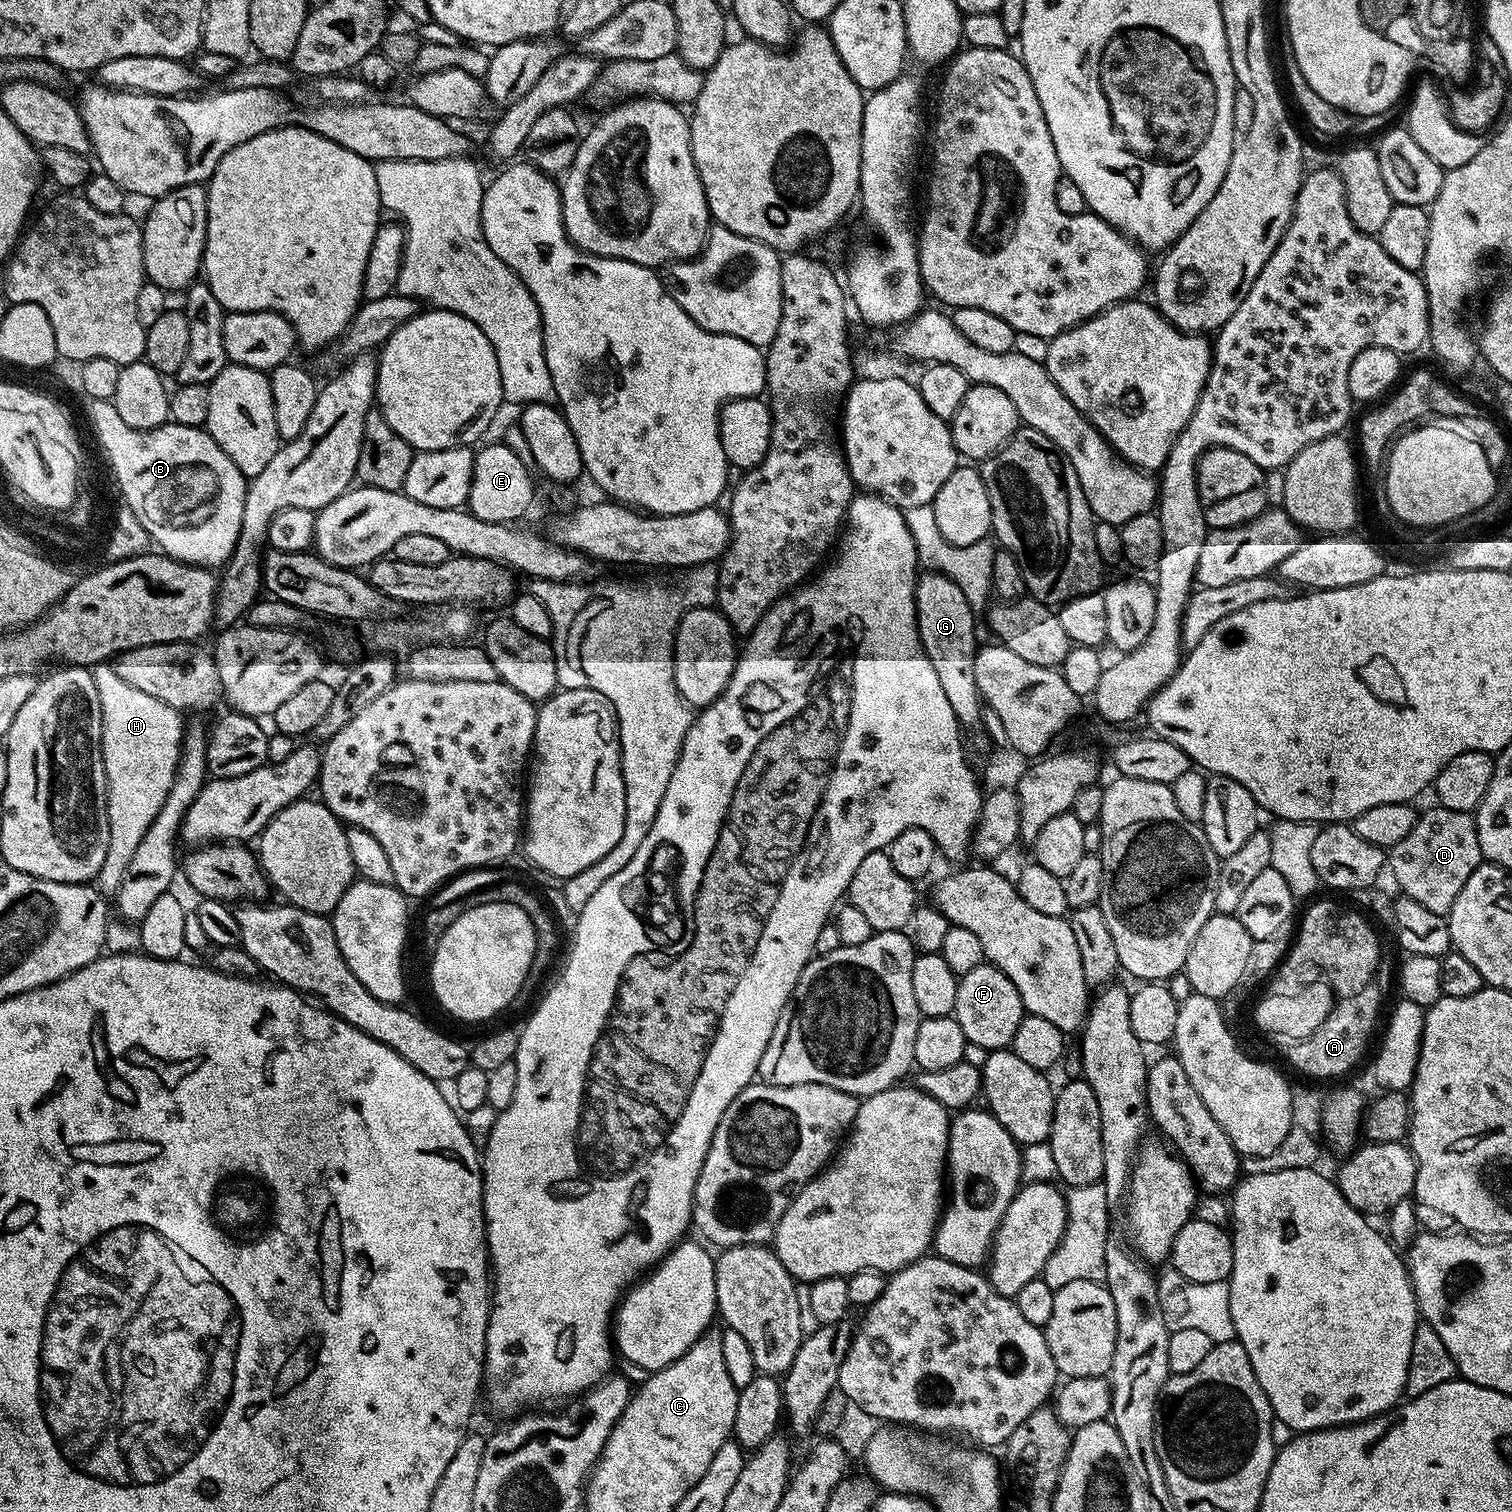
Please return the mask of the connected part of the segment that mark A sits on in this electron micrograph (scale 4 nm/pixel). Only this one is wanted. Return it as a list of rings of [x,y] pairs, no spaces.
[[[1379,983],[1362,986],[1358,994],[1341,996],[1326,1014],[1326,1022],[1301,1040],[1291,1041],[1284,1056],[1304,1076],[1313,1076],[1316,1080],[1328,1080],[1331,1076],[1344,1076],[1364,1056],[1368,1048],[1368,1039],[1376,1028],[1376,1019],[1380,1016]]]

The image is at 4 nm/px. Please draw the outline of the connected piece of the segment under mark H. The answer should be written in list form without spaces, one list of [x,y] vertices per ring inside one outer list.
[[[111,663],[91,665],[94,686],[98,686],[98,702],[102,702],[102,742],[100,748],[104,752],[104,769],[108,779],[108,825],[110,826],[110,842],[106,850],[106,862],[102,862],[102,870],[98,884],[105,893],[115,893],[122,882],[122,874],[126,874],[126,866],[130,866],[130,858],[134,858],[134,850],[138,850],[138,842],[150,830],[150,822],[162,810],[162,802],[166,802],[166,794],[170,794],[170,786],[174,782],[176,767],[180,761],[180,750],[184,746],[186,720],[175,708],[166,706],[166,702],[158,702],[158,698],[150,698],[150,694],[142,694],[142,690],[134,690],[127,682],[118,678],[115,667]]]

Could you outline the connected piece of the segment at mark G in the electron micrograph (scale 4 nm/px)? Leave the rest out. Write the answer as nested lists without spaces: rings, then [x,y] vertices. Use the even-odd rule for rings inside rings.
[[[928,570],[917,579],[916,621],[920,641],[926,658],[930,658],[930,666],[934,666],[934,674],[938,674],[938,682],[950,702],[950,710],[954,710],[956,721],[961,726],[980,724],[982,697],[974,678],[974,658],[978,647],[976,616],[970,602],[966,602],[966,594],[962,594],[950,578]]]

